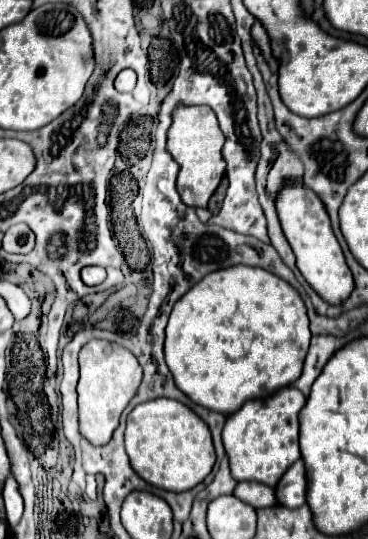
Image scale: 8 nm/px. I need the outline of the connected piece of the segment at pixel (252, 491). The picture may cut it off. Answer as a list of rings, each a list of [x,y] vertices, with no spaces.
[[[249,481],[237,483],[233,495],[239,497],[243,503],[255,507],[255,509],[273,507],[273,505],[277,503],[277,499],[275,499],[275,489],[271,489],[271,487],[267,487],[267,485],[261,485],[261,483],[249,483]]]

